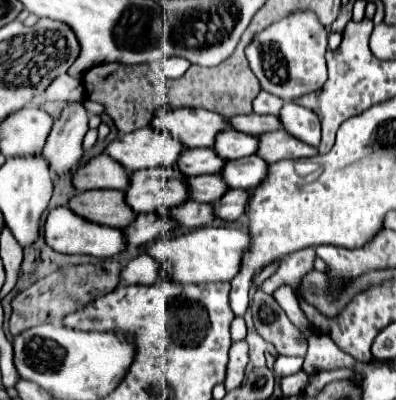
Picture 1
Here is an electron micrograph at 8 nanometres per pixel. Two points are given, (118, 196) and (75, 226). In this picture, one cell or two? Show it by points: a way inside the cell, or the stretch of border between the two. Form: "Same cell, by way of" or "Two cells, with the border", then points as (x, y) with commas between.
Two cells, with the border (67, 206), (78, 217), (82, 217), (82, 219), (85, 219), (86, 221), (91, 221), (92, 223), (103, 225), (104, 227), (122, 230)

